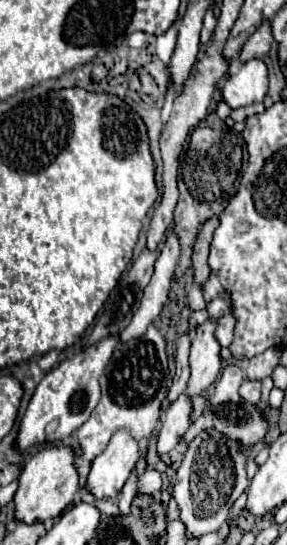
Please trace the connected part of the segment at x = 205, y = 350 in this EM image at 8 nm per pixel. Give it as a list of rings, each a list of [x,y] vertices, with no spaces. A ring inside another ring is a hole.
[[[208,315],[208,319],[196,327],[190,351],[192,375],[188,381],[188,393],[192,393],[192,397],[208,389],[222,371],[222,357],[220,357],[222,347],[218,343],[216,329],[218,329],[218,317],[212,315]]]

